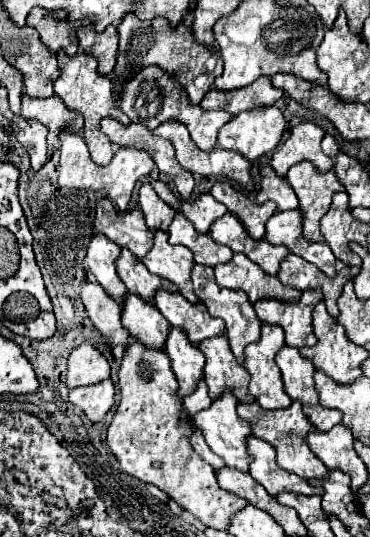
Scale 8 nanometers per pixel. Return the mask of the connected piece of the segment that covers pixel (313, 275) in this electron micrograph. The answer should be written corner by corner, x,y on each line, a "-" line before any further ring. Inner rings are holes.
289,253
289,257
281,263
281,269
279,269
279,281
285,285
285,287
295,287
299,291
307,291
307,289
321,289
323,291
323,301
327,305
327,311
335,317
337,315
337,305
335,305
335,299
329,299
331,293
335,297
339,297
339,289
341,289
341,283
345,285
347,281
353,279
353,271
351,267
343,269
343,279
341,277
335,277
335,279
329,279
327,275
323,275
315,265
311,265
309,261

